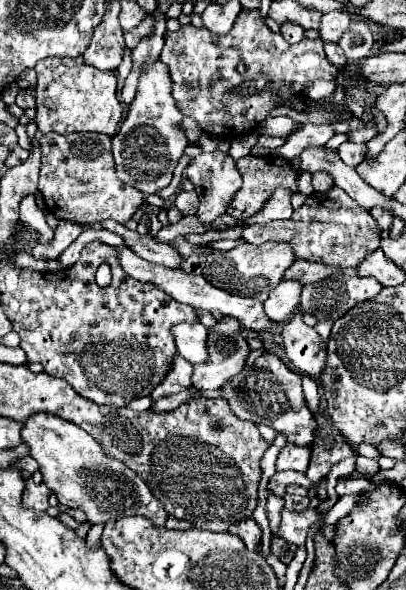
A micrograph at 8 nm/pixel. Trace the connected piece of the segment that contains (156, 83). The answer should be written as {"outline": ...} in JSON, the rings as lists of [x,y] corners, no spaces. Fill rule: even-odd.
{"outline":[[[160,59],[152,65],[144,65],[138,79],[136,97],[128,107],[118,135],[114,135],[112,139],[112,155],[120,181],[136,187],[142,193],[156,193],[158,189],[170,185],[172,171],[176,169],[178,159],[188,147],[186,135],[182,133],[182,129],[178,129],[178,123],[184,115],[174,107],[170,87],[172,81],[168,67]]]}

